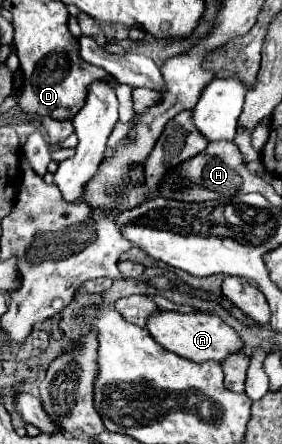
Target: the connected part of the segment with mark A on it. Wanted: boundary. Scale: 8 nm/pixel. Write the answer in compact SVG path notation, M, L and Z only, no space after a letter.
M163 311L163 313L155 313L149 317L147 329L151 331L153 339L159 345L197 363L205 363L205 361L223 363L225 357L241 353L245 349L245 343L239 337L239 333L227 323L223 323L221 317L217 315L207 315L207 313L187 315L187 313L177 313L177 311Z

